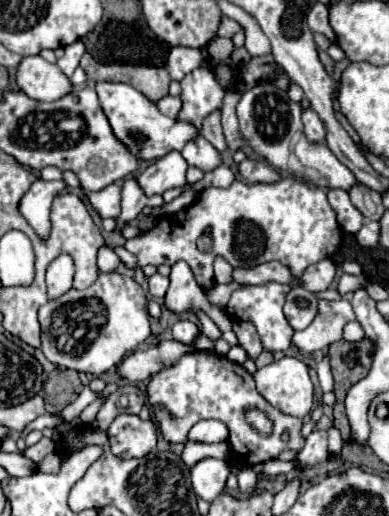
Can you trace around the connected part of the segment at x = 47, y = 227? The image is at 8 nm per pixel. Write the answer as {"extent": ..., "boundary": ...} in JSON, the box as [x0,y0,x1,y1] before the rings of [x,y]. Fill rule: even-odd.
{"extent":[21,180,67,242],"boundary":[[[37,180],[21,198],[21,214],[27,218],[27,222],[33,226],[39,240],[43,242],[49,238],[51,232],[51,200],[63,190],[67,190],[67,184],[63,180]]]}

